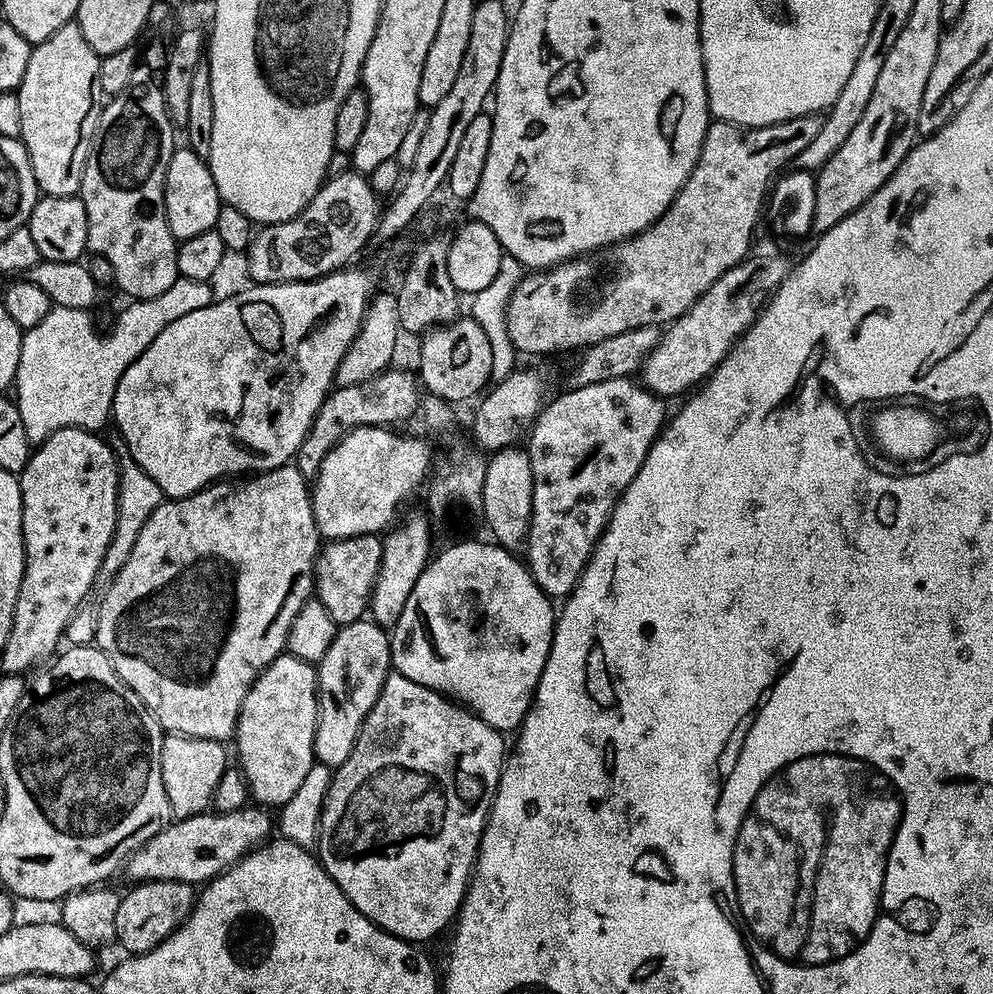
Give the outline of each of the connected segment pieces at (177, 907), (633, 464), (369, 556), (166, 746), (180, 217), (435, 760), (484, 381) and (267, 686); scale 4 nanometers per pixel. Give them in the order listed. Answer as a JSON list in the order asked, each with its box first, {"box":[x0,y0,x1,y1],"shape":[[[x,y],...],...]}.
[{"box":[116,880,194,954],"shape":[[[145,880],[132,887],[120,897],[116,938],[119,947],[125,948],[125,953],[139,954],[158,946],[175,928],[183,924],[192,913],[194,888],[182,882],[158,880]]]},{"box":[526,376,666,598],"shape":[[[626,376],[581,388],[568,388],[561,396],[554,396],[536,415],[526,436],[526,451],[534,474],[526,567],[548,597],[566,598],[584,573],[584,567],[612,517],[612,507],[619,502],[626,486],[630,486],[634,474],[638,474],[650,446],[664,427],[666,412],[664,416],[665,401],[661,397],[654,395],[643,383]]]},{"box":[314,535,383,626],"shape":[[[374,535],[334,540],[321,547],[316,562],[314,592],[338,626],[365,619],[370,608],[372,590],[380,576],[383,545],[383,539]]]},{"box":[162,735,230,820],"shape":[[[165,735],[162,742],[162,786],[166,786],[166,798],[170,798],[173,817],[185,820],[209,811],[220,779],[230,767],[225,745],[218,740],[203,740],[193,736]]]},{"box":[164,146,221,242],"shape":[[[188,146],[177,147],[170,158],[164,179],[166,218],[170,222],[174,239],[179,242],[194,238],[194,234],[213,231],[221,203],[220,188],[214,182],[212,171],[208,169],[207,159],[192,152]]]},{"box":[318,671,506,942],"shape":[[[389,671],[386,682],[378,694],[378,702],[366,714],[362,730],[354,742],[354,750],[350,750],[350,758],[342,762],[340,768],[332,773],[329,790],[321,808],[318,859],[323,864],[330,878],[350,898],[350,902],[362,915],[370,918],[384,932],[389,932],[400,940],[424,942],[432,940],[444,927],[451,925],[460,914],[460,904],[468,893],[468,881],[472,878],[472,869],[476,866],[476,855],[480,852],[480,843],[484,827],[488,821],[488,812],[492,808],[492,800],[496,796],[496,787],[500,785],[500,772],[506,763],[505,737],[481,720],[475,712],[450,702],[447,696],[430,690],[426,686],[418,686],[418,682],[410,682],[400,672]]]},{"box":[418,318,491,402],"shape":[[[457,318],[451,324],[441,324],[423,333],[420,344],[420,372],[418,380],[427,391],[443,400],[457,402],[468,400],[471,396],[479,397],[489,387],[491,381],[491,348],[490,341],[482,326],[471,318]]]},{"box":[234,654,319,810],"shape":[[[281,654],[250,686],[236,719],[234,745],[236,744],[236,752],[240,755],[238,768],[247,780],[249,797],[257,805],[268,810],[279,809],[281,805],[290,802],[290,798],[302,786],[312,764],[316,763],[314,734],[318,726],[319,709],[315,667],[297,656]]]}]

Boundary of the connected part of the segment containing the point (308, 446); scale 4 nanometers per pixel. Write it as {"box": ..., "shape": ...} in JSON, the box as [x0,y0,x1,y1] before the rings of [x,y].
{"box":[294,370,422,478],"shape":[[[385,370],[365,384],[333,387],[328,393],[294,457],[296,469],[304,477],[315,478],[322,466],[322,458],[326,458],[326,454],[330,454],[330,450],[334,450],[337,442],[348,432],[356,428],[396,426],[399,420],[408,420],[412,415],[417,415],[422,399],[417,377],[413,373],[411,376],[408,372],[392,371]]]}

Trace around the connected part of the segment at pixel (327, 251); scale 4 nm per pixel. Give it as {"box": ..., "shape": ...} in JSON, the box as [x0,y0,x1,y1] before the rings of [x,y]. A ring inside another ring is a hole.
{"box":[246,171,382,284],"shape":[[[347,171],[325,180],[318,194],[294,218],[263,225],[253,235],[246,255],[249,274],[256,284],[317,280],[351,265],[355,261],[352,259],[364,247],[369,247],[376,233],[376,224],[380,221],[382,200],[372,189],[372,181],[365,173]]]}

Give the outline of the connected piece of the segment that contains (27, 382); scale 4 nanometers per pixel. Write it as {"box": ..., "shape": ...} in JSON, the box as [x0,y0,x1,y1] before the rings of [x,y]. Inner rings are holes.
{"box":[14,276,213,445],"shape":[[[178,276],[174,286],[158,298],[132,300],[116,316],[112,329],[105,336],[99,336],[87,311],[83,308],[58,308],[53,306],[50,314],[38,322],[38,326],[27,329],[22,335],[22,350],[18,358],[18,370],[14,381],[14,403],[22,418],[22,426],[26,430],[29,445],[41,444],[50,434],[63,428],[85,428],[88,432],[99,433],[104,423],[109,423],[112,415],[112,399],[114,390],[122,378],[122,374],[137,358],[158,338],[158,334],[170,322],[178,322],[191,311],[204,309],[213,303],[209,281],[188,279]]]}

